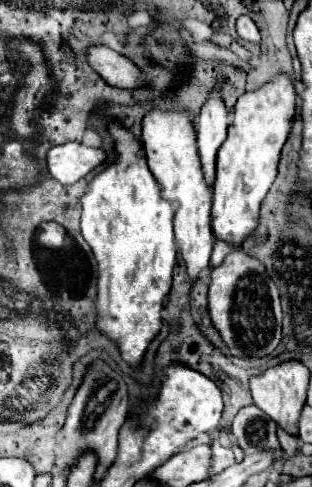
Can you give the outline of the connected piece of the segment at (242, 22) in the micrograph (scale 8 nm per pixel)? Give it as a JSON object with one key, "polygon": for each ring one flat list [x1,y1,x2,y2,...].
{"polygon":[[240,16,238,22,236,22,236,32,242,40,248,40,248,42,254,42,258,44,260,42,260,32,254,24,254,20,250,16]]}

